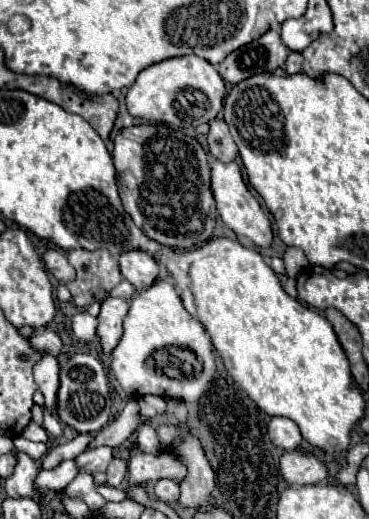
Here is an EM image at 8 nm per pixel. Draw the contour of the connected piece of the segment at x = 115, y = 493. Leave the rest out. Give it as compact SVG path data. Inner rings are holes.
M100 484L96 486L98 492L108 500L108 502L120 502L120 500L126 500L126 494L120 490L120 488L112 488L108 484Z

